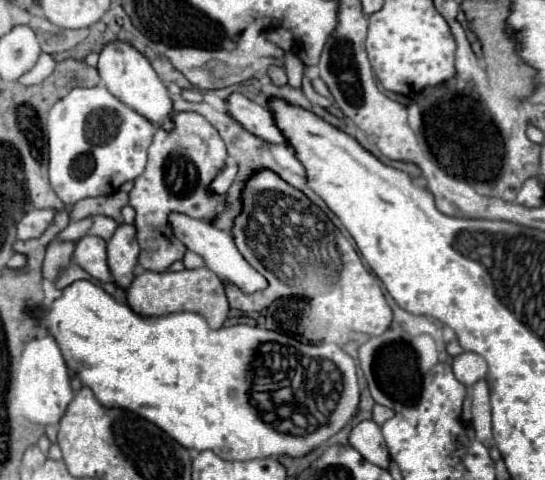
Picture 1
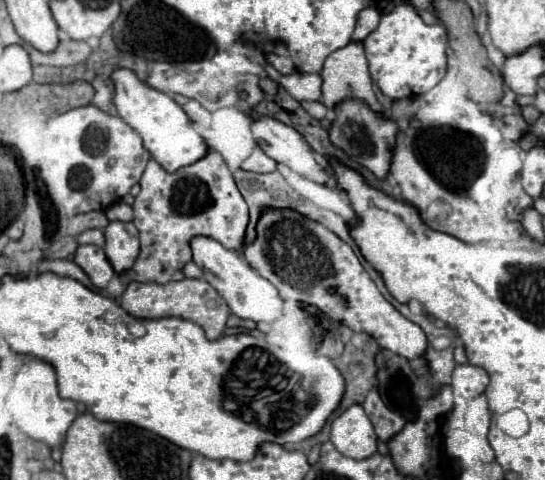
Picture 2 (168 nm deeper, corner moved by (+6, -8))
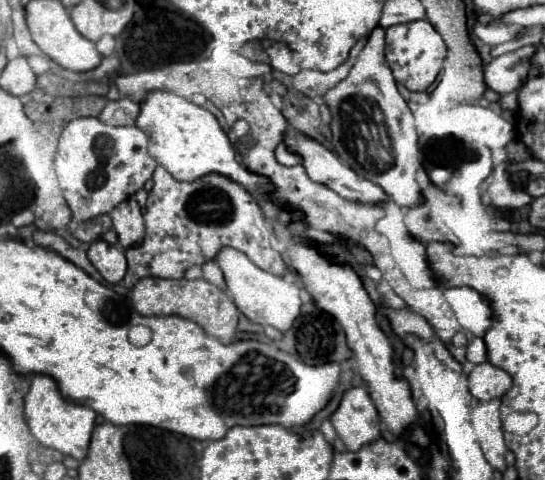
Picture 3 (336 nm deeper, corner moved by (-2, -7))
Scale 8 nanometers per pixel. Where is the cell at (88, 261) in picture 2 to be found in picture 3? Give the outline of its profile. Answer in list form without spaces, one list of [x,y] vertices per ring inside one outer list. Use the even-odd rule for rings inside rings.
[[[99,238],[87,246],[87,256],[89,256],[91,264],[99,270],[99,274],[109,284],[117,284],[123,280],[123,276],[127,272],[127,260],[125,260],[125,252],[121,248],[111,246]]]

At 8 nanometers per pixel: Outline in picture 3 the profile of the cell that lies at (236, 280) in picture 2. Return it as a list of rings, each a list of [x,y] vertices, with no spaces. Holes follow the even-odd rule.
[[[223,248],[217,256],[217,264],[225,276],[227,290],[231,292],[229,298],[233,300],[233,304],[237,304],[237,308],[251,322],[257,322],[261,326],[273,326],[281,332],[287,332],[293,326],[295,318],[301,312],[301,304],[303,304],[301,296],[299,296],[299,286],[295,282],[291,282],[289,278],[275,276],[275,274],[261,270],[243,252],[233,250],[233,248]]]

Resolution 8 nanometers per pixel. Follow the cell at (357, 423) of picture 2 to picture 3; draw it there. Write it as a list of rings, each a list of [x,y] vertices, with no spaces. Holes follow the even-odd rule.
[[[365,386],[349,388],[329,420],[351,452],[381,436],[381,420]]]

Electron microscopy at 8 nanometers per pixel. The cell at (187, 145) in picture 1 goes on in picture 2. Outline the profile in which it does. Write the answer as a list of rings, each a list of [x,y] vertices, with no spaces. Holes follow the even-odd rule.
[[[207,147],[207,157],[177,169],[175,173],[163,169],[155,159],[151,159],[139,181],[141,191],[133,203],[133,225],[139,229],[141,251],[133,267],[121,273],[123,285],[131,281],[139,283],[167,283],[171,275],[187,261],[191,261],[189,241],[195,235],[213,237],[221,245],[241,247],[245,237],[245,227],[249,221],[247,203],[235,187],[233,175],[225,165],[223,157]]]

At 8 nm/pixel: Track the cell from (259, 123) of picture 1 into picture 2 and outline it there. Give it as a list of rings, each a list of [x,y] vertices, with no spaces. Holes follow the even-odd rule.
[[[259,117],[251,121],[251,129],[253,129],[255,143],[271,159],[285,163],[295,173],[315,183],[329,185],[333,181],[331,173],[315,161],[311,147],[293,127],[271,117]]]

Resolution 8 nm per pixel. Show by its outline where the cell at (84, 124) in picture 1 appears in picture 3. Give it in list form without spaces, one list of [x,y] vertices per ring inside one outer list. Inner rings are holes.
[[[77,118],[65,126],[55,154],[55,172],[75,222],[109,214],[119,202],[145,186],[157,168],[157,162],[147,154],[147,144],[149,136],[137,126],[117,128],[97,118]]]

